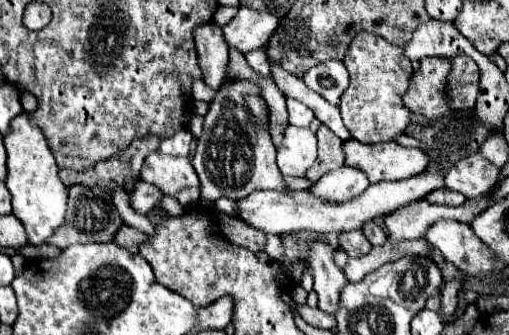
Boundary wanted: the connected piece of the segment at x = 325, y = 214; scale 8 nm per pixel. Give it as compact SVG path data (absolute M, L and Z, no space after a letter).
M420 173L410 179L402 181L382 181L376 185L370 185L362 195L354 197L346 203L322 203L320 199L314 199L308 191L288 191L288 193L276 193L276 191L254 191L238 201L236 213L238 219L248 223L254 229L260 229L264 233L282 235L290 231L316 231L316 233L342 233L342 231L354 231L360 229L366 221L372 221L376 217L384 217L390 211L396 211L398 207L412 203L414 199L424 199L430 191L444 187L444 177L432 173Z

